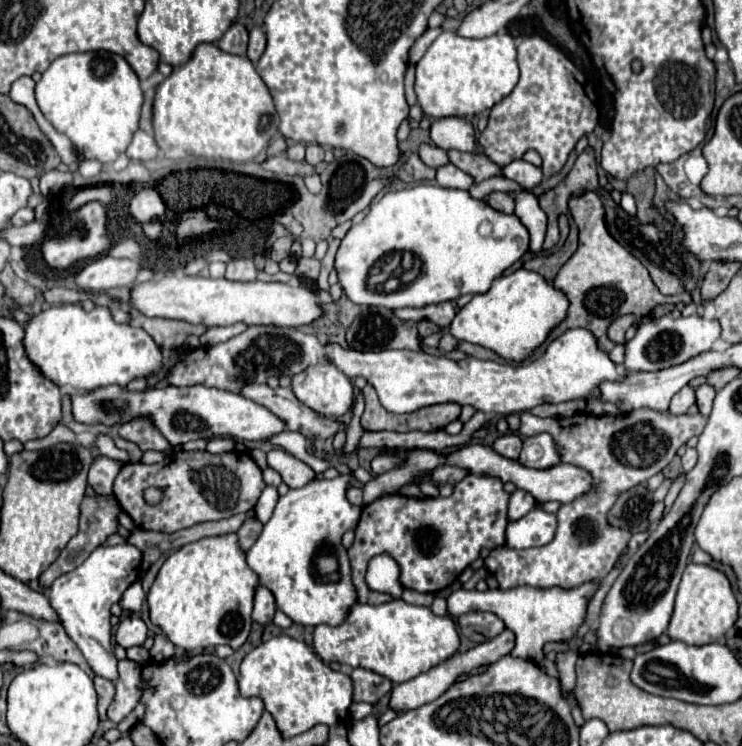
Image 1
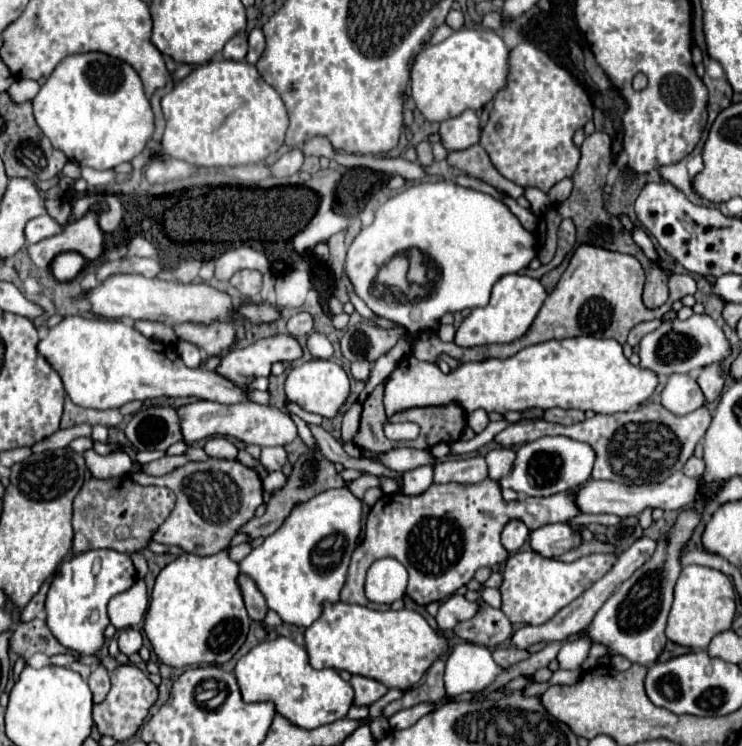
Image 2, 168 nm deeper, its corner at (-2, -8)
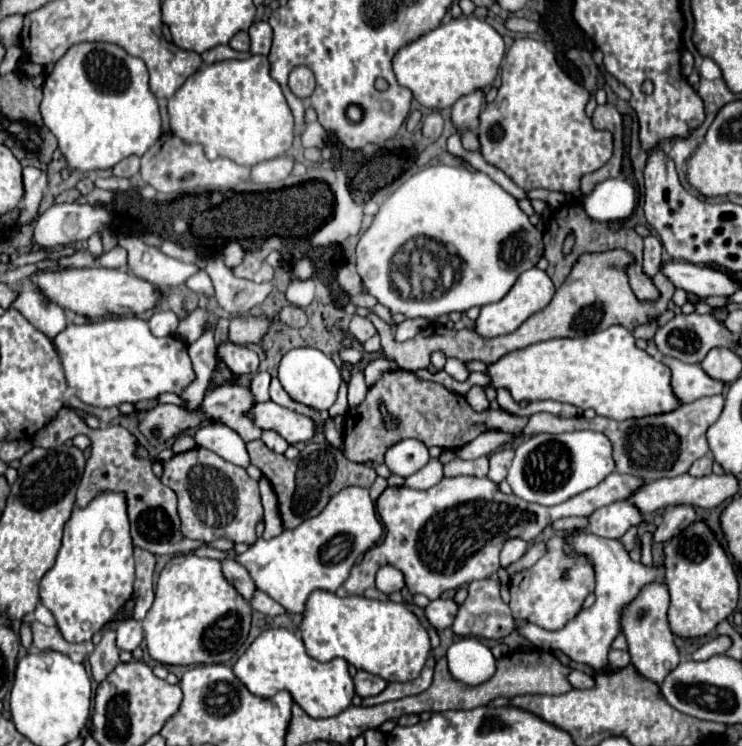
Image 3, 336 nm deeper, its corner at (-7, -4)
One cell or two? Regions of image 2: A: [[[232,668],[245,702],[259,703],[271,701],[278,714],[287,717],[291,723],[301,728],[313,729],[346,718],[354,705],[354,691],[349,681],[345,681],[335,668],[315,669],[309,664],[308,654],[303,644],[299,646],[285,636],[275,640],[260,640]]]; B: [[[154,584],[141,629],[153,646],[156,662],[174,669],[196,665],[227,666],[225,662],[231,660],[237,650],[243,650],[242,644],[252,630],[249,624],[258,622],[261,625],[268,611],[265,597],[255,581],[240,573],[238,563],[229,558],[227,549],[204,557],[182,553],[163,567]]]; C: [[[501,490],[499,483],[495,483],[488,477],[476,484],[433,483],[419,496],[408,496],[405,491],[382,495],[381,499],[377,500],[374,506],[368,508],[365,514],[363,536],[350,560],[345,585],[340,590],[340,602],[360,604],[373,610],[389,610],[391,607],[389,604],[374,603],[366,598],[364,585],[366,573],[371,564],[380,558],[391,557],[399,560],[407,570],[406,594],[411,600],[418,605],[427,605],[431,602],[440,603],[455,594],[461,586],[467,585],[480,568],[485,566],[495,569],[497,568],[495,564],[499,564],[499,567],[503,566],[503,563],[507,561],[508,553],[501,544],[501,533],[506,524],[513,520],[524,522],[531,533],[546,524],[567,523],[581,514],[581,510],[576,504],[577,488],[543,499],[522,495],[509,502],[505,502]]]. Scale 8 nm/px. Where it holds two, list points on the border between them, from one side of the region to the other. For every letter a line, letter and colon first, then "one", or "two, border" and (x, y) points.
A: one
B: two, border (239, 572), (235, 581), (238, 584), (246, 614), (253, 622)
C: one

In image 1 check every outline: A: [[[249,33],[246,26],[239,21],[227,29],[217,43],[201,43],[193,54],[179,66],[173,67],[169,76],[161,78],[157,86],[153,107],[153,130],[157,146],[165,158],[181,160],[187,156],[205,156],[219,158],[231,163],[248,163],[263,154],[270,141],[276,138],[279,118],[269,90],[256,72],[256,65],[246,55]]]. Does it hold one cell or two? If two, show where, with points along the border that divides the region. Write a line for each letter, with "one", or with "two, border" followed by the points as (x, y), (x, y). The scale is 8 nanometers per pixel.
A: two, border (215, 45), (229, 53), (246, 55)

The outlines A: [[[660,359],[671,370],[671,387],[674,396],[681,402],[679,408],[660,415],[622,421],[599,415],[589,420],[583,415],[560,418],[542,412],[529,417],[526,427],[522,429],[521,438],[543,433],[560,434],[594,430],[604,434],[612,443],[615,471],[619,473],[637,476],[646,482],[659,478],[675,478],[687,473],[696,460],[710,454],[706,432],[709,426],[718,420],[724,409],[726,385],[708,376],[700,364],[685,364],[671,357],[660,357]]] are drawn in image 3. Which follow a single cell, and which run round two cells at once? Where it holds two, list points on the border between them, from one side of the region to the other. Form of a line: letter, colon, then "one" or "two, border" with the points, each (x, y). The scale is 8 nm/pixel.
A: two, border (723, 395), (707, 395), (681, 404)

